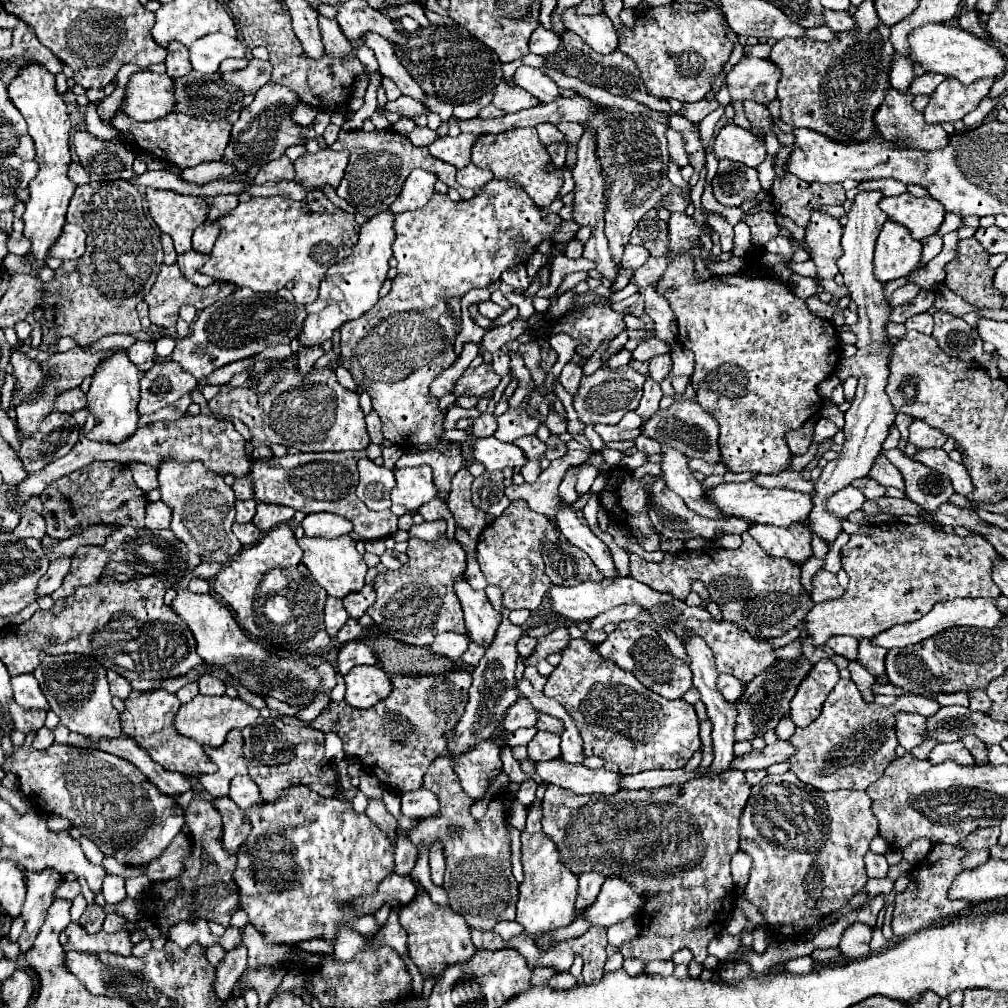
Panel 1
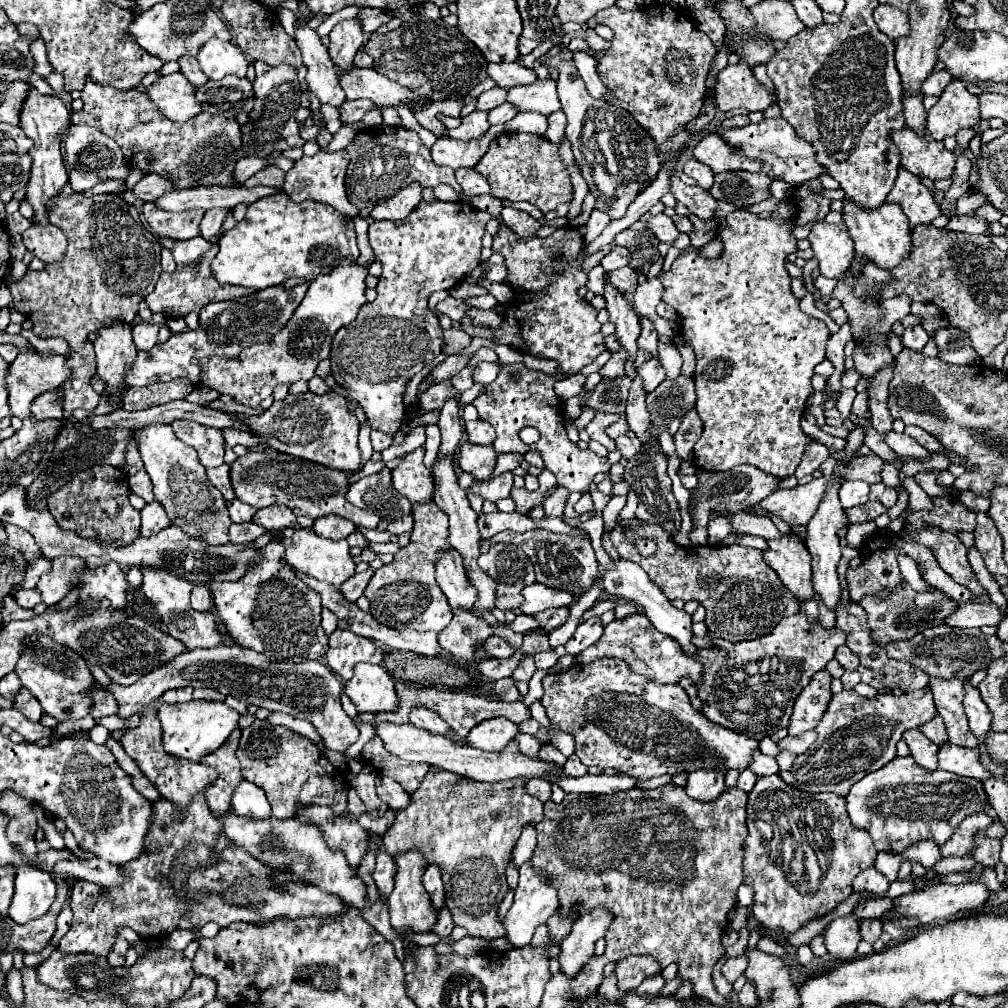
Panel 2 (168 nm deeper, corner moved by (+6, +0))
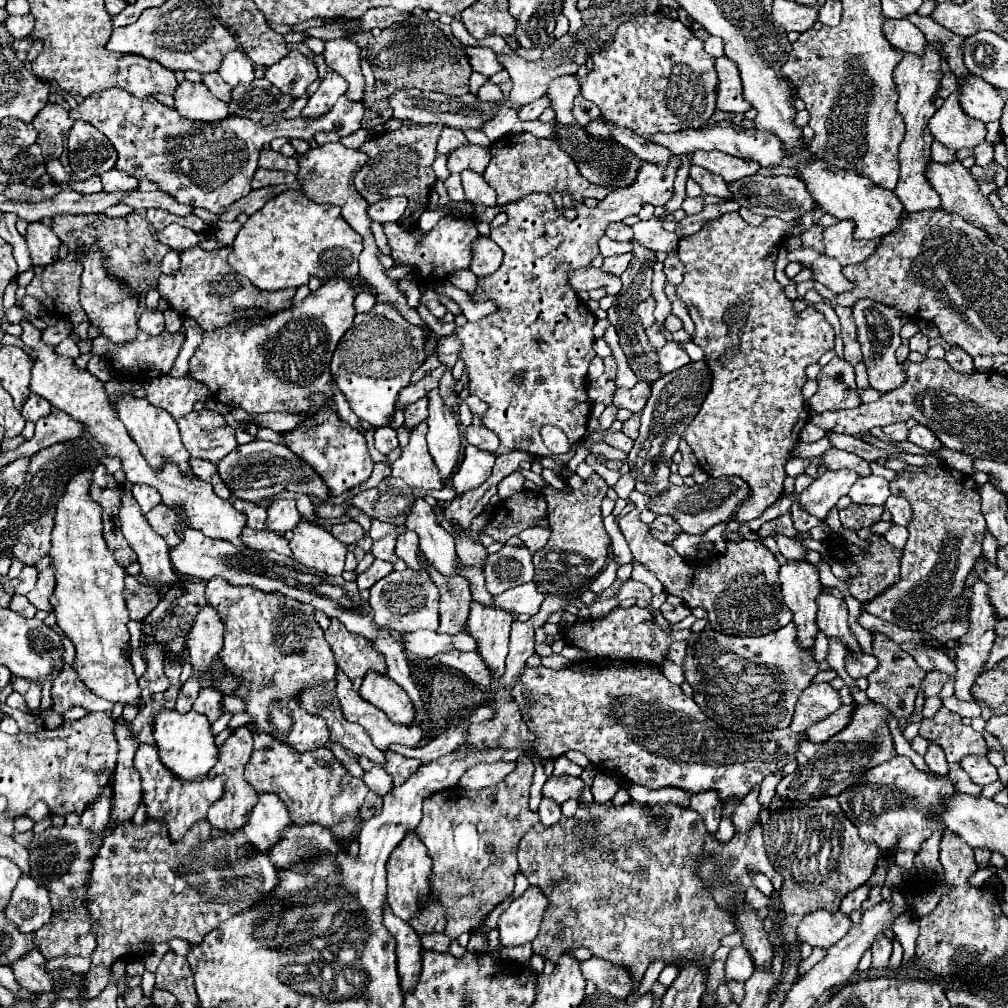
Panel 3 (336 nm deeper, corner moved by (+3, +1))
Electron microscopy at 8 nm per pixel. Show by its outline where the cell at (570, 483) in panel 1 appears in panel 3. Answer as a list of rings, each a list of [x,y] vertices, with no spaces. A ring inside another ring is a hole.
[[[539,525],[539,527],[529,527],[527,531],[521,531],[517,537],[519,537],[531,551],[535,551],[535,549],[543,547],[543,543],[547,543],[547,539],[549,539],[549,535],[551,535],[549,529],[551,529],[551,527],[543,527],[543,525]]]

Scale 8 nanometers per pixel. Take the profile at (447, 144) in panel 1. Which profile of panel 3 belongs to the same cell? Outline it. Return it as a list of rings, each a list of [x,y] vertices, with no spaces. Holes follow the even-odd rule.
[[[461,145],[447,155],[447,169],[451,173],[461,173],[463,169],[473,169],[475,173],[483,173],[489,165],[489,149],[481,145]]]

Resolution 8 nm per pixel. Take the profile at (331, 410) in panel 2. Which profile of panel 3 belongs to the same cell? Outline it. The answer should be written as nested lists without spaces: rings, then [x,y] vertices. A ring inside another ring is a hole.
[[[319,407],[299,415],[305,417],[303,423],[299,423],[299,427],[293,431],[281,433],[283,441],[295,455],[307,461],[325,479],[331,495],[341,495],[343,491],[357,487],[369,479],[373,471],[373,459],[367,451],[367,443],[361,431],[353,429],[331,407]]]

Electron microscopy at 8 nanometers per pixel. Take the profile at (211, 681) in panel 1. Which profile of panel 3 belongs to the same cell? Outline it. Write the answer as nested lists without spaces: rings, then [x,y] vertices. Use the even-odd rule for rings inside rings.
[[[203,687],[201,691],[199,691],[199,697],[195,699],[195,703],[193,703],[193,709],[195,711],[199,711],[199,713],[203,713],[203,715],[207,715],[207,719],[213,723],[213,721],[217,721],[219,717],[221,717],[221,701],[223,701],[223,693],[221,691],[217,691],[217,689],[211,689],[211,687]]]

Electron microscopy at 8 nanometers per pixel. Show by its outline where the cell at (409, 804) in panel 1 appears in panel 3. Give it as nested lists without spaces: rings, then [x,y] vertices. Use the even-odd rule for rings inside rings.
[[[375,765],[371,771],[365,773],[363,781],[367,783],[367,787],[377,793],[377,795],[387,795],[391,789],[393,789],[393,779],[391,775],[387,775],[387,771],[381,767],[381,765]]]

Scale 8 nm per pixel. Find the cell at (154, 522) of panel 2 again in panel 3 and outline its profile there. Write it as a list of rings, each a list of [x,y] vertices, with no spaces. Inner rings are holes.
[[[159,503],[157,507],[153,507],[147,513],[147,521],[149,521],[151,529],[155,533],[159,533],[169,547],[175,547],[181,541],[175,531],[175,523],[171,523],[171,515],[167,515],[167,507],[163,507],[163,503]]]

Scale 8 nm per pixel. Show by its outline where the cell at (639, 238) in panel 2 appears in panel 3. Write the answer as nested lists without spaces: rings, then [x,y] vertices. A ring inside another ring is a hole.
[[[635,239],[629,241],[633,245],[633,259],[627,267],[627,271],[621,275],[623,279],[623,289],[615,295],[615,303],[609,307],[607,311],[607,319],[609,323],[617,329],[619,333],[619,339],[621,339],[621,349],[625,351],[627,359],[629,359],[629,365],[631,369],[635,371],[635,375],[641,379],[641,381],[649,381],[653,383],[655,379],[659,379],[659,371],[657,371],[657,353],[655,349],[649,345],[647,337],[645,337],[645,331],[641,327],[641,321],[639,321],[639,315],[635,311],[637,303],[647,299],[651,295],[651,277],[653,277],[653,263],[657,261],[655,257],[655,251],[647,251],[641,243],[635,243]]]

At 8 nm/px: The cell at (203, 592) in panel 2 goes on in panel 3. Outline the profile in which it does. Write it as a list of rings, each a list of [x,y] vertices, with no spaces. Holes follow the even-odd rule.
[[[201,607],[195,617],[195,627],[191,627],[191,635],[187,637],[187,645],[191,651],[193,671],[197,675],[215,665],[223,647],[223,623],[213,607]]]

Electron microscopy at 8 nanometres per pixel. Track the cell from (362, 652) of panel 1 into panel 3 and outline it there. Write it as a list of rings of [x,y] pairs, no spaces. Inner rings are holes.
[[[331,619],[331,625],[325,631],[325,639],[331,645],[337,669],[345,671],[355,691],[359,689],[367,671],[387,673],[387,663],[383,655],[371,647],[371,641],[347,631],[337,619]]]

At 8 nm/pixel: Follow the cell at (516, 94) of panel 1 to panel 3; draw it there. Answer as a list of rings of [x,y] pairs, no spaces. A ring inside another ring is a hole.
[[[563,75],[559,79],[551,81],[551,87],[547,89],[547,97],[551,99],[551,107],[557,113],[557,121],[563,123],[563,127],[571,127],[575,121],[571,115],[573,99],[579,95],[579,81],[571,75]]]

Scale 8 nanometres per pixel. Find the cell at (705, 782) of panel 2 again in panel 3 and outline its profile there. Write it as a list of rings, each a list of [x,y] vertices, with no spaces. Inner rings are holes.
[[[701,791],[699,795],[691,795],[691,809],[695,809],[705,825],[709,833],[717,831],[717,825],[721,821],[721,803],[719,803],[719,795],[715,795],[715,791]]]

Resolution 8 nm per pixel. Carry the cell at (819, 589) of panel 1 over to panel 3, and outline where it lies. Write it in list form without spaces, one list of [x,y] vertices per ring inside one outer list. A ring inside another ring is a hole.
[[[873,631],[873,655],[877,657],[879,665],[877,669],[867,677],[869,679],[869,687],[867,687],[867,697],[869,699],[877,699],[883,705],[887,705],[891,709],[891,713],[901,719],[913,713],[913,703],[919,691],[919,685],[925,677],[925,671],[915,663],[915,659],[911,659],[911,655],[907,655],[899,645],[895,645],[887,635]]]

